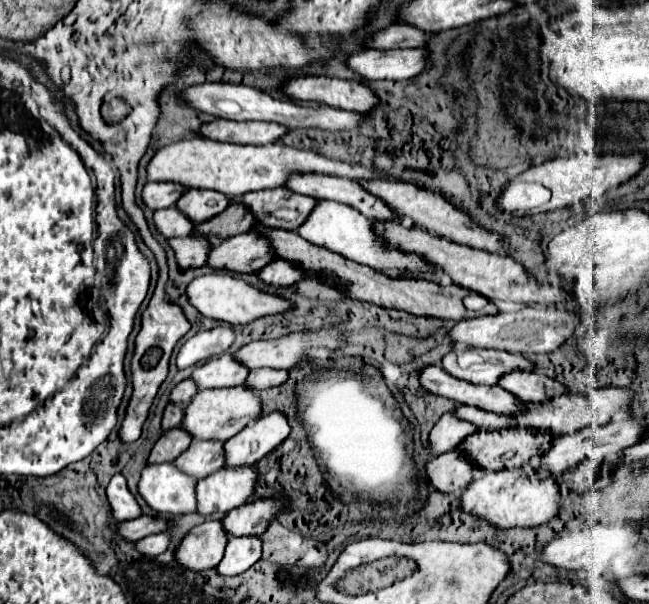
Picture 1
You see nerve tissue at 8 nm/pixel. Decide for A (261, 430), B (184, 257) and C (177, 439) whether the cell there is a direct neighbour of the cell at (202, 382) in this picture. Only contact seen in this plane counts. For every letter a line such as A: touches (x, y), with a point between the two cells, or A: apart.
A: apart
B: apart
C: apart

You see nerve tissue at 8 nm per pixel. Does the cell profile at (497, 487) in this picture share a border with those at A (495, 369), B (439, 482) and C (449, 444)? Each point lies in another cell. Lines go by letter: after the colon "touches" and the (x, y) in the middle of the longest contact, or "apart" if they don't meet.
A: apart
B: touches (468, 483)
C: apart

